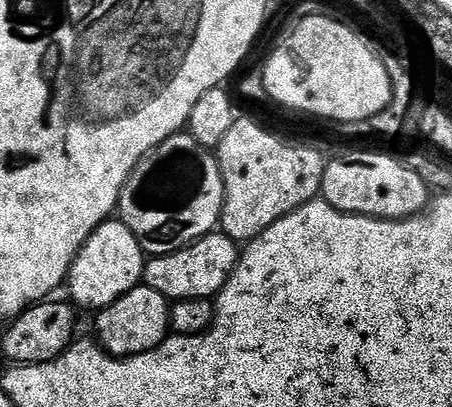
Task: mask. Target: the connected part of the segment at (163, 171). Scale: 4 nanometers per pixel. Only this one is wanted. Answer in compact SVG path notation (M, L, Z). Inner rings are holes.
M178 134L155 146L133 167L121 191L121 199L117 201L117 212L119 219L135 234L141 249L150 257L155 257L186 248L214 231L220 225L224 201L225 187L216 155L195 142L193 136Z

